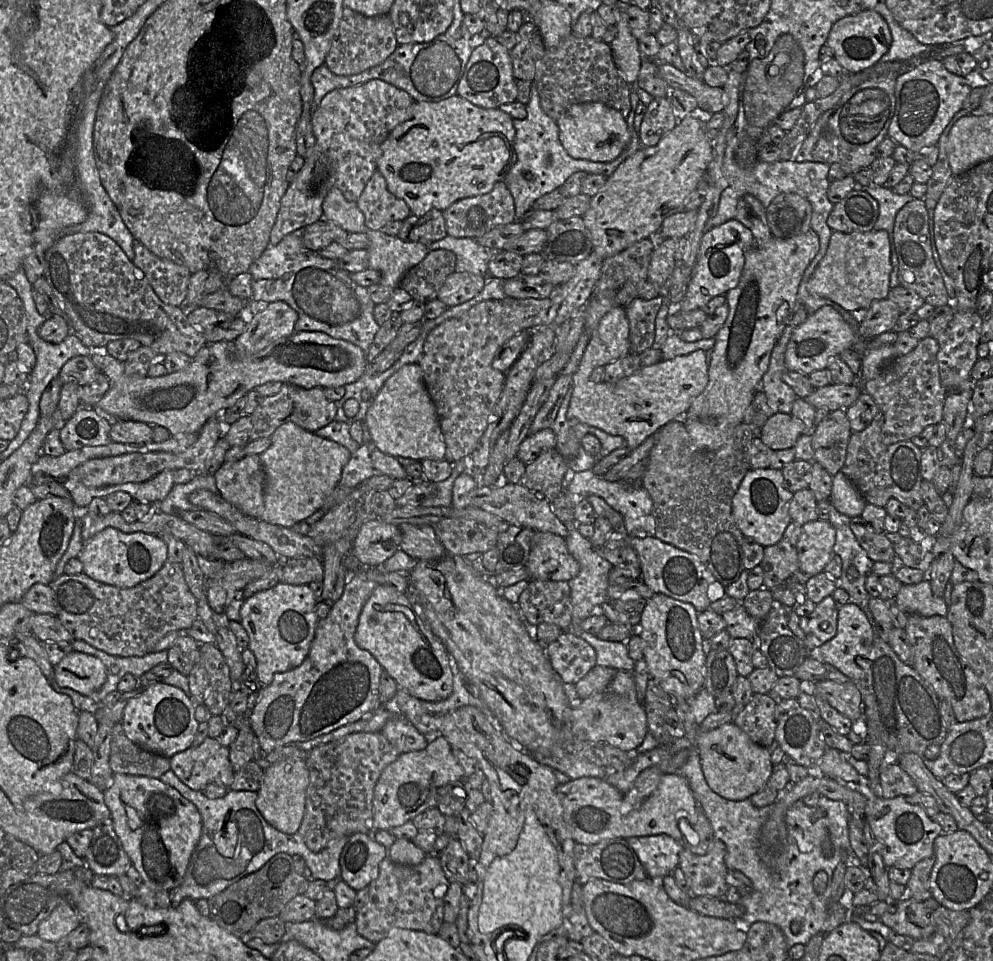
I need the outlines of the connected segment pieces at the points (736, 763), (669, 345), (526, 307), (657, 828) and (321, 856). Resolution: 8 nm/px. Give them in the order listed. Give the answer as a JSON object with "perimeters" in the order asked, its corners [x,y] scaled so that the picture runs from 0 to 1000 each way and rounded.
{"perimeters":[[[[688,726],[679,727],[679,738],[690,758],[690,767],[702,779],[706,798],[714,819],[725,828],[746,834],[755,830],[772,817],[778,795],[772,777],[760,772],[738,751],[715,761],[706,761],[700,751],[695,732]]],[[[672,308],[667,309],[667,317],[660,334],[660,354],[657,362],[664,362],[666,364],[667,375],[675,375],[681,370],[692,369],[700,364],[709,364],[711,376],[714,379],[717,363],[721,357],[720,351],[693,356],[686,353],[683,348],[678,347],[672,336],[674,313]]],[[[554,310],[488,312],[432,345],[421,380],[426,385],[427,401],[439,425],[449,463],[447,478],[457,482],[474,473],[486,454],[510,395],[510,387],[495,382],[506,360],[528,343],[553,338],[560,326],[561,316]]],[[[685,805],[667,806],[660,824],[652,830],[644,841],[637,841],[628,834],[628,826],[613,816],[610,812],[599,809],[585,809],[574,812],[560,820],[567,841],[567,852],[574,864],[580,877],[598,879],[611,873],[626,872],[631,874],[634,871],[646,871],[655,869],[671,868],[678,873],[691,878],[689,869],[683,861],[686,851],[692,852],[694,857],[699,858],[702,853],[702,834],[695,820],[694,814]]],[[[173,801],[166,803],[161,809],[161,812],[166,816],[175,819],[184,829],[193,835],[198,840],[203,851],[202,870],[191,892],[184,917],[181,922],[171,928],[172,944],[179,943],[188,934],[197,938],[200,935],[210,935],[217,932],[243,914],[260,906],[280,888],[303,891],[312,904],[316,916],[322,915],[330,919],[336,919],[342,915],[343,903],[341,893],[350,871],[334,873],[322,887],[314,887],[308,880],[305,871],[300,866],[293,869],[284,867],[266,852],[258,840],[259,824],[230,822],[228,827],[224,830],[210,831],[205,828],[202,823],[196,823],[187,818]]]]}

